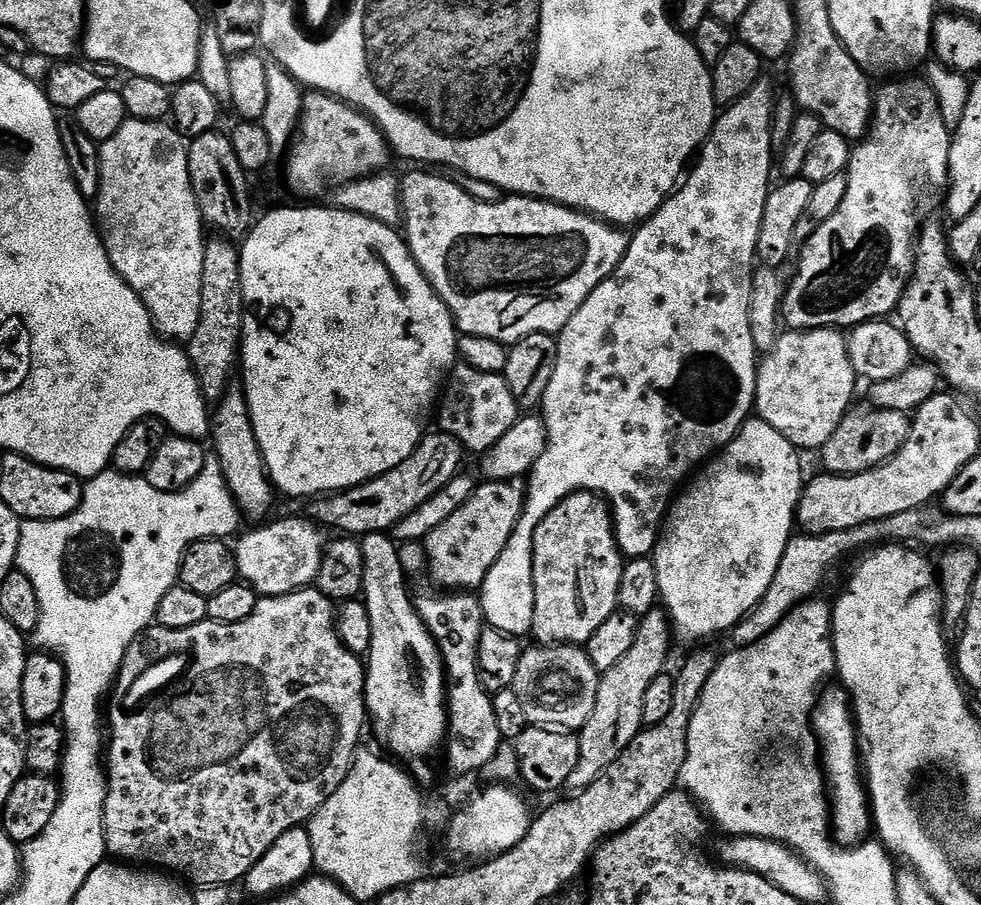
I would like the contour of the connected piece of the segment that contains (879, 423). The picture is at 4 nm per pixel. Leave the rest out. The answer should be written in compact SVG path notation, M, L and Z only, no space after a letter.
M871 406L853 407L842 418L838 430L830 434L830 442L826 442L823 448L819 449L818 456L824 459L823 471L837 476L853 476L885 464L900 449L902 442L906 442L911 425L907 412L882 410Z

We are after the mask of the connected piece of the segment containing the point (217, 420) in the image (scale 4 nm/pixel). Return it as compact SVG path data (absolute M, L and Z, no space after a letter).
M229 387L224 396L215 405L210 416L210 441L216 447L215 459L220 462L220 469L228 489L241 513L252 522L260 522L272 508L274 489L268 478L268 468L262 458L262 450L258 446L258 438L254 438L254 426L250 422L250 410L239 387Z

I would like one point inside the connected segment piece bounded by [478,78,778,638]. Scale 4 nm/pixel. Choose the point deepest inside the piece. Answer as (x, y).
(657, 370)

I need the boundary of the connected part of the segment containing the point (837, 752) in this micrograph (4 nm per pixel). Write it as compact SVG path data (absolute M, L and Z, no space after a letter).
M828 686L823 689L816 706L814 731L822 749L822 768L826 773L826 784L830 789L830 823L834 829L834 839L841 846L856 846L865 839L867 832L873 831L872 810L868 799L866 781L862 775L862 757L858 747L858 729L852 714L850 697L843 687Z

